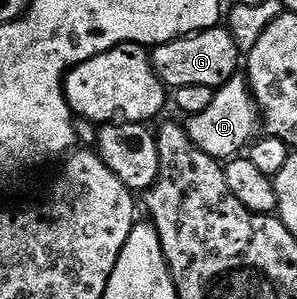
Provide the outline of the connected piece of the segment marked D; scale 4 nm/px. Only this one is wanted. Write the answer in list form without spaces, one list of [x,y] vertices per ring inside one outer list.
[[[238,74],[229,79],[222,88],[216,89],[211,98],[211,106],[188,117],[187,127],[191,142],[195,142],[195,146],[199,146],[199,150],[203,150],[203,154],[211,158],[228,162],[244,153],[259,132],[257,103],[253,101],[248,79]]]

